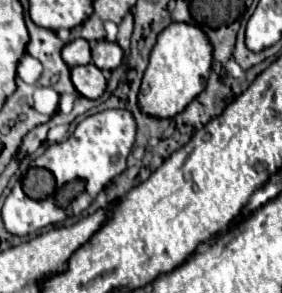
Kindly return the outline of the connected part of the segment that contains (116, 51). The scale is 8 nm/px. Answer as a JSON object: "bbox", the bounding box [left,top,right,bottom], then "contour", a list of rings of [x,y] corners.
{"bbox":[92,39,124,71],"contour":[[[106,39],[96,41],[96,45],[92,47],[92,63],[102,71],[116,69],[122,63],[122,55],[124,55],[124,51],[120,49],[120,45],[110,43]]]}

